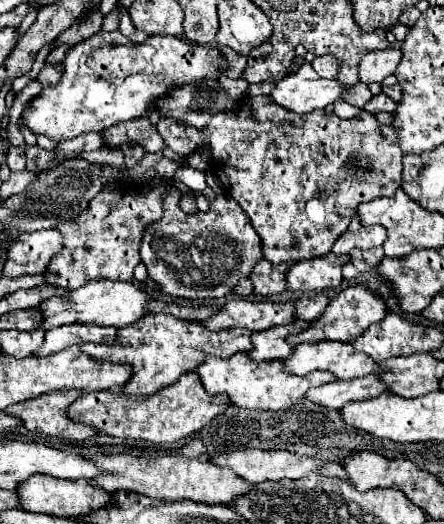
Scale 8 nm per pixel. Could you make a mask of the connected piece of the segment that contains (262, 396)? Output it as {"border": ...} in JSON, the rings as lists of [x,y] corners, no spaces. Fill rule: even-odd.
{"border":[[[236,353],[230,359],[206,359],[196,373],[202,379],[202,385],[206,387],[208,393],[218,395],[226,393],[230,401],[238,407],[248,407],[248,409],[272,409],[272,411],[286,411],[294,403],[306,397],[306,391],[312,387],[318,387],[328,381],[336,381],[336,375],[330,371],[312,371],[308,375],[290,375],[284,371],[284,361],[274,359],[274,361],[264,361],[256,363],[250,359],[248,353]]]}

